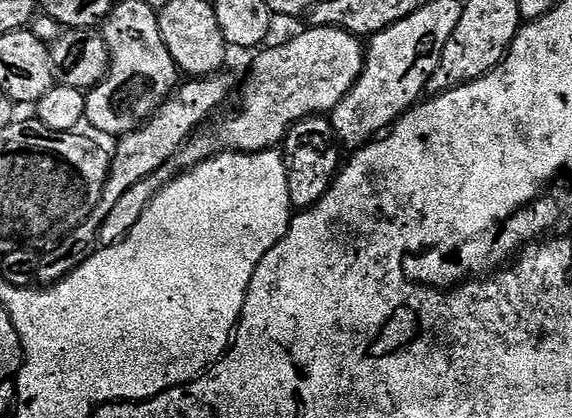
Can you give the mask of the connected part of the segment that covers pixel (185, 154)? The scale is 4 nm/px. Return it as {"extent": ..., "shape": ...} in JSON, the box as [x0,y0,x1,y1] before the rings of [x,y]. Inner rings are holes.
{"extent":[98,27,365,246],"shape":[[[308,27],[306,31],[268,52],[258,53],[260,56],[251,64],[247,85],[244,83],[241,88],[243,101],[239,104],[239,112],[225,117],[224,120],[215,120],[210,126],[195,132],[168,161],[166,167],[157,169],[155,173],[126,190],[118,199],[117,206],[101,222],[98,239],[100,245],[110,246],[125,239],[144,210],[151,205],[151,199],[163,189],[164,184],[173,179],[173,174],[195,168],[210,156],[224,150],[266,152],[274,149],[282,145],[283,137],[287,135],[292,124],[304,120],[306,116],[330,114],[336,108],[361,74],[365,55],[364,41],[346,28]]]}

